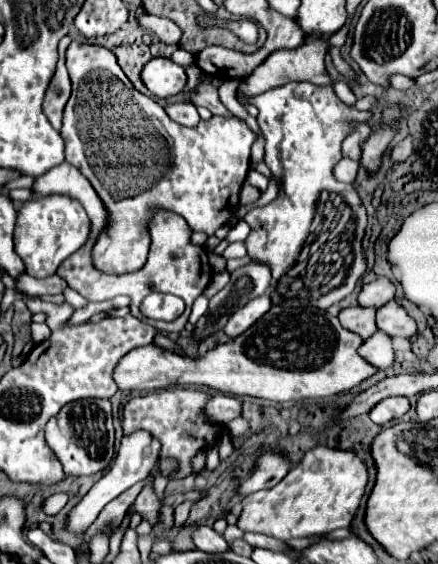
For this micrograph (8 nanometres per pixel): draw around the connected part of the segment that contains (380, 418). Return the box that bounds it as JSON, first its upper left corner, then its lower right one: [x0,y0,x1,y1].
[371,397,409,425]

